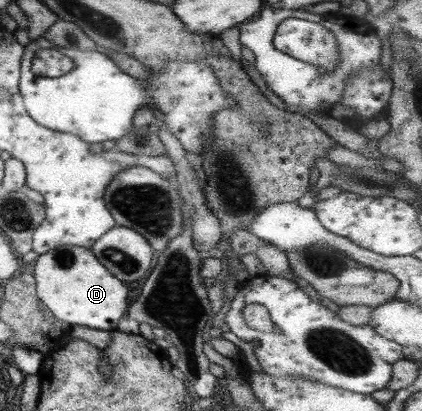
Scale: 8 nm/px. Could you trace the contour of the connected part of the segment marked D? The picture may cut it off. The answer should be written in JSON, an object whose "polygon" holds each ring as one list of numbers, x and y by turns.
{"polygon":[[61,244,35,259,33,278,36,296,48,308,50,315,70,327,113,332,127,312,126,284,117,280,93,256,89,248]]}

